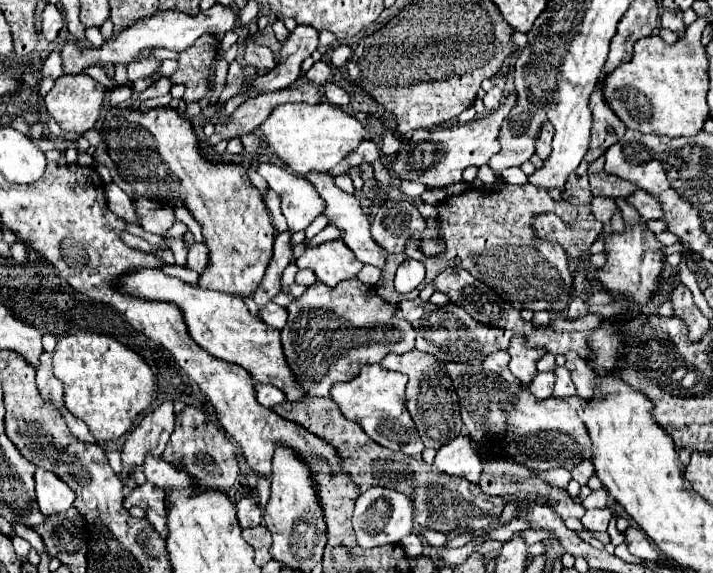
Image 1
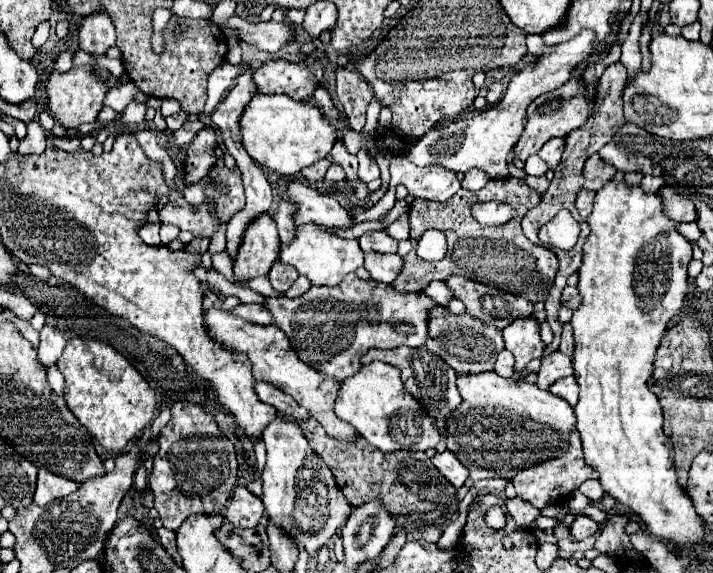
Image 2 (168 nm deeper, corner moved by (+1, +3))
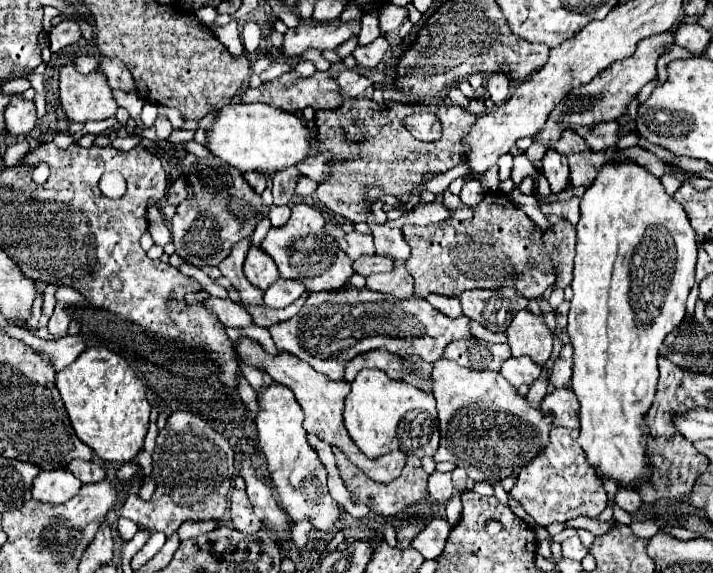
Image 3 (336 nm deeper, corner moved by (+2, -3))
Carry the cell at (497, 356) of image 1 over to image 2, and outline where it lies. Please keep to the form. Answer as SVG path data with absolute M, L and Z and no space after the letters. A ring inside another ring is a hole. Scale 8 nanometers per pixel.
M502 350L496 358L496 364L494 364L494 372L498 376L504 376L504 378L510 378L514 376L514 356L508 352L508 350Z

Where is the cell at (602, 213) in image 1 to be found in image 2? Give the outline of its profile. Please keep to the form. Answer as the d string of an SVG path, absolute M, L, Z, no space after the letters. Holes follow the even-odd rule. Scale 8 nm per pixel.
M582 188L582 190L578 192L576 208L578 208L578 212L580 212L580 216L582 216L584 220L586 220L586 216L590 216L590 212L592 212L594 198L596 198L596 194L594 194L594 192L590 192L590 190L586 190L586 188Z

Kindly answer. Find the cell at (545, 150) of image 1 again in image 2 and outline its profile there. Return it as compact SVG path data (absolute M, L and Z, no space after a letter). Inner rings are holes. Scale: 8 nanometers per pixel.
M552 138L548 140L542 150L538 152L538 156L548 164L550 170L554 170L560 162L560 156L562 156L562 150L564 150L564 140L562 138Z

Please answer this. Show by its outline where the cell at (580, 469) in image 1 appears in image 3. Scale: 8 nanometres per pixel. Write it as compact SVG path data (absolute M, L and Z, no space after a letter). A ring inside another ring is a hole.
M555 426L549 432L549 444L521 468L519 480L511 494L523 504L525 512L539 524L567 522L577 516L597 518L607 506L607 492L597 470L587 462L583 448L577 442L579 430L565 430Z

